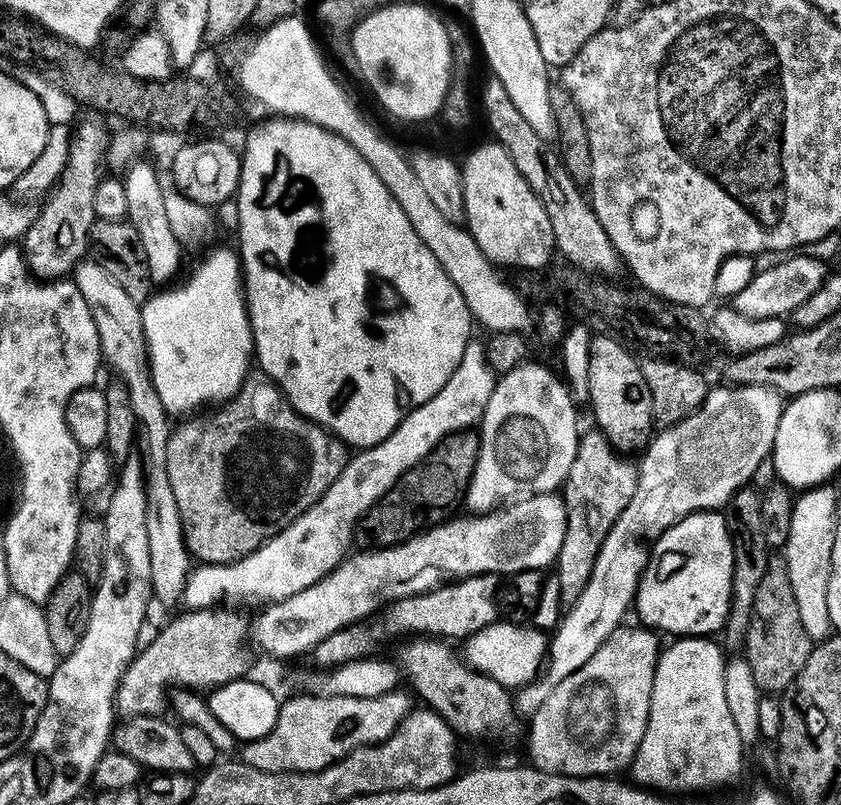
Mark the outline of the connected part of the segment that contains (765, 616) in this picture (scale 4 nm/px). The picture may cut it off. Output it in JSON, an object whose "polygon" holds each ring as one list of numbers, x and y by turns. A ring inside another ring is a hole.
{"polygon":[[769,555,766,574,762,574,762,582,756,587,754,594,750,630,742,645,742,655,748,661,754,682,761,693,783,694,790,682,798,678,802,666,806,666,806,658,810,658,813,647,814,641,802,626,801,615,798,614,787,563,783,555]]}

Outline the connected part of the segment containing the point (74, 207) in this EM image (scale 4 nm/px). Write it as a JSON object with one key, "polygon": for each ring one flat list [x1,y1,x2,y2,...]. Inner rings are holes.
{"polygon":[[84,120,72,132,70,142,70,154,66,158,66,164,62,170,56,185,47,193,44,205,39,205,36,217,30,224,22,237,22,251,24,260,28,263,28,268,37,280,49,281,59,280,67,277,75,269,81,260,89,255,90,245,88,242,88,232,92,229,92,224,96,220,94,214,94,190,102,179,100,166,105,161,105,154,108,149,110,132,107,132,96,120]]}

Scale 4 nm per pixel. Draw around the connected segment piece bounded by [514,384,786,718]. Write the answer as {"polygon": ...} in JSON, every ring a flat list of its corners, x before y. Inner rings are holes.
{"polygon":[[737,384,735,386,723,386,724,388,713,387,709,391,707,398,702,402,702,406,694,414,690,414,682,422,678,422,674,426,657,431,655,435,649,439,646,447,643,449,644,457,638,460,638,471,636,474,636,489,634,490,634,498,630,498,630,502,626,506,626,510,622,510,622,514,618,514,618,518,614,522,614,526,610,526,610,530,606,534,606,538,602,542,602,546,598,550,598,558,594,562,594,570,590,570,590,582,586,582,586,590,582,590,582,594,578,598,578,602,572,604,567,611,563,613,562,619,557,623,554,631,550,636,550,643,546,653,546,663,543,665,542,671,537,675,531,684,525,684,519,689,514,696,514,707,521,717,530,718,538,710,538,706,542,706,542,702,546,702,546,698,550,698,554,686,558,686,558,682,562,682,562,678,570,678,570,674,574,674,582,666,586,666,586,662,590,662,590,657,598,651,598,646,602,646,602,642,606,642,606,638,610,638,610,634,614,634,614,630,621,627,625,623,624,615,630,612,636,599,636,588,640,585,641,565,636,564,636,539,639,538,640,532,652,532,651,534,659,534,665,532,670,526,674,526,684,516,690,512,703,512,705,510,720,510,727,504,728,499,742,487,745,487,751,481,754,470,757,469,762,459,771,456,772,447,774,446,774,434,778,434,778,422,784,413,785,397,767,388,761,384]]}

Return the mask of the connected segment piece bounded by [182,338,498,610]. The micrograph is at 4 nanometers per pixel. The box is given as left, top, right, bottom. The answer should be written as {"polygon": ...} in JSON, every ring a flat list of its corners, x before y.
{"polygon":[[476,338,469,340,466,350,462,350,462,362,458,362,454,374,446,378,446,386,442,386,442,390,438,390,434,398,407,409,400,417,400,425,385,440,369,448,359,449,349,459,342,474,338,474,330,490,326,490,326,494,322,494,322,498,314,502,314,506,306,509,294,523,287,524,283,530,271,536,261,548,256,548,249,556,244,556,241,560,233,560,231,564,200,564,193,572,191,569,184,582,183,607,195,610,215,608,223,604,228,606,276,604,279,600,285,600,314,586,323,576,329,576,344,561,344,557,349,555,360,519,368,515,369,510,396,485,398,478,402,478,406,470,423,464,425,456,431,454,434,446,438,446,438,442,442,442,448,436,453,436,455,432,463,432,479,425,486,410,486,402,490,402,490,394,494,394,497,379,497,373,493,372,492,367,486,362,483,343]]}

